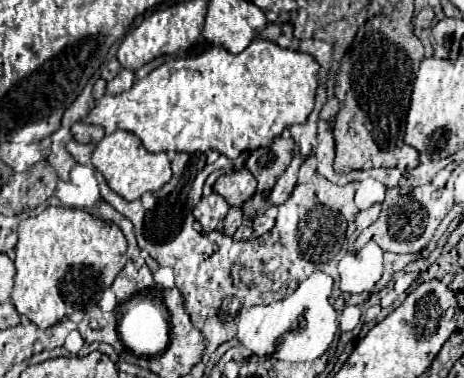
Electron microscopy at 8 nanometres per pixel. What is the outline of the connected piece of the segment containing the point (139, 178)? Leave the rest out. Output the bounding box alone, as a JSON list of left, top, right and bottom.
[93,131,171,201]

